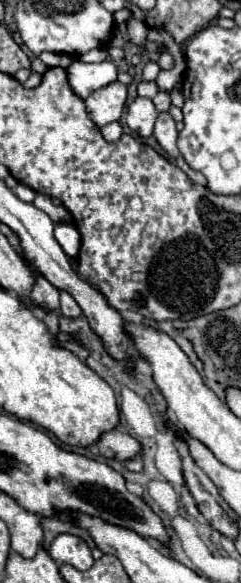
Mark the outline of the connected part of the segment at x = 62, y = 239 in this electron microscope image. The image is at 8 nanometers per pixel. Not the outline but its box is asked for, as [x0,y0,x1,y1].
[55,224,81,258]

